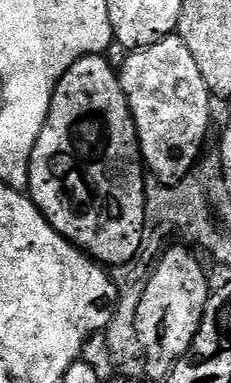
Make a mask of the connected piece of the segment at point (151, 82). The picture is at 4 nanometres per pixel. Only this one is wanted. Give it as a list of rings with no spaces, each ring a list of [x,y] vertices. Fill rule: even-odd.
[[[177,33],[127,55],[130,56],[122,67],[120,63],[120,78],[136,125],[145,170],[163,185],[178,183],[195,170],[194,162],[206,143],[210,131],[210,90],[204,77],[200,77],[200,69],[196,69],[196,61],[192,61],[192,53],[188,53],[188,45]]]

